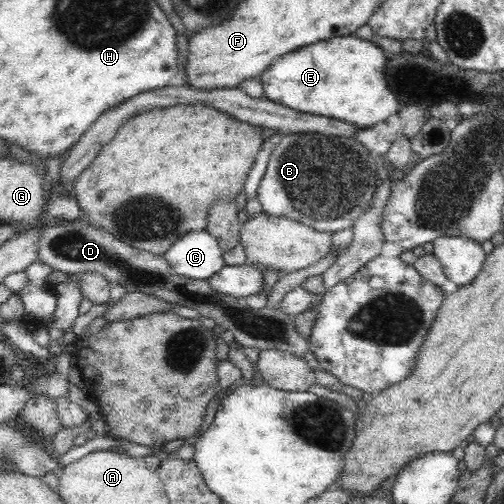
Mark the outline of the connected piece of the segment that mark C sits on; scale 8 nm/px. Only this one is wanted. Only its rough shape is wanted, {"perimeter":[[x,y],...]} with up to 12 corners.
{"perimeter":[[206,230],[177,239],[164,256],[176,274],[206,281],[225,266]]}

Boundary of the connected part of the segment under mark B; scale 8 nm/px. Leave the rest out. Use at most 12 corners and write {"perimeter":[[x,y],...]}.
{"perimeter":[[351,137],[272,144],[262,211],[319,232],[353,227],[376,193]]}

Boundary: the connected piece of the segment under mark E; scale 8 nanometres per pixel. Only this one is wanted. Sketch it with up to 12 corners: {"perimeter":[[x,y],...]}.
{"perimeter":[[373,39],[283,54],[264,96],[368,129],[400,112]]}

